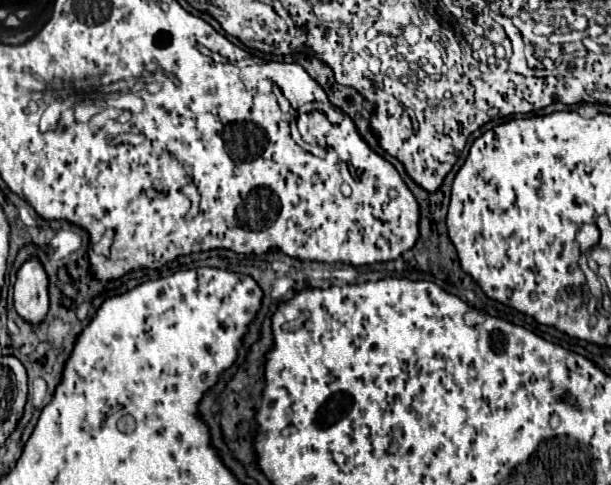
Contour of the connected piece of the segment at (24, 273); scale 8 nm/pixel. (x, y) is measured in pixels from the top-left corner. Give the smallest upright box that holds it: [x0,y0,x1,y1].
[15,258,49,324]

